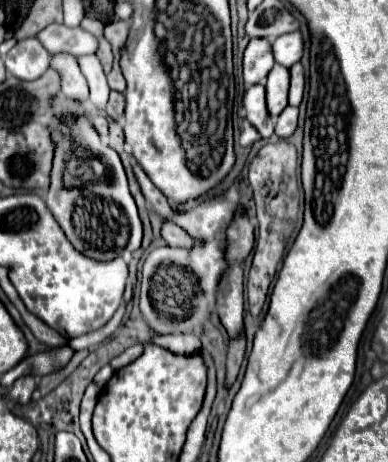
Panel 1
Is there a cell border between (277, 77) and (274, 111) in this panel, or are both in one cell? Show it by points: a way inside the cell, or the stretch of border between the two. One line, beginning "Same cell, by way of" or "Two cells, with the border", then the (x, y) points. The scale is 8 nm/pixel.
Same cell, by way of (273, 94)

